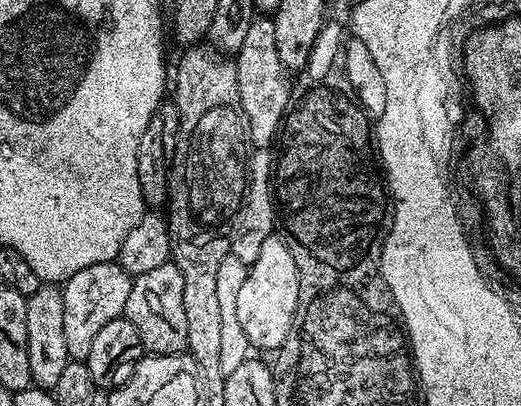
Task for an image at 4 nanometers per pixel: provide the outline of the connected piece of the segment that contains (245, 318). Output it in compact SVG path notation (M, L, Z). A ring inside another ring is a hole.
M273 234L259 240L257 246L259 253L255 261L250 262L245 282L238 291L237 317L252 349L274 353L287 341L295 321L299 301L299 267L297 262L293 262L293 254L282 235Z

